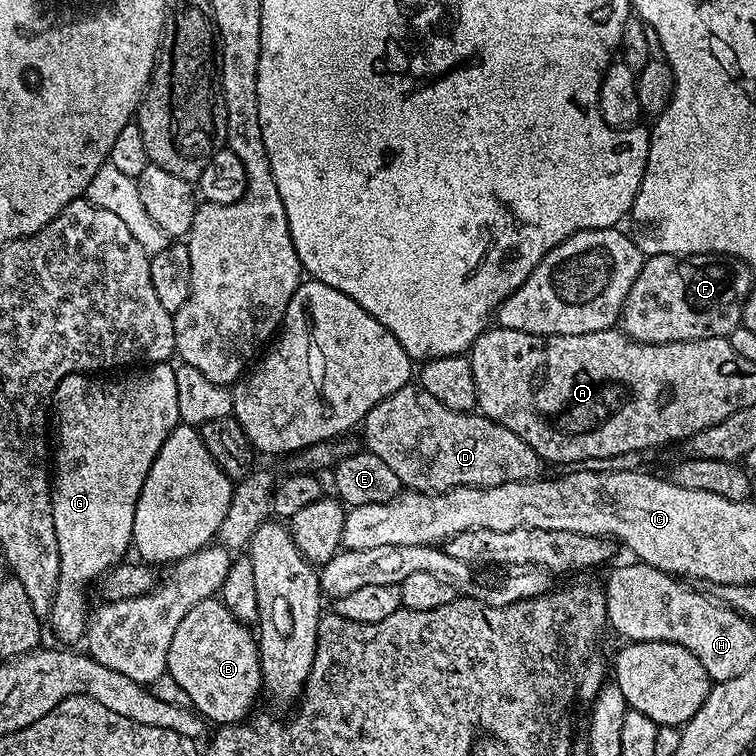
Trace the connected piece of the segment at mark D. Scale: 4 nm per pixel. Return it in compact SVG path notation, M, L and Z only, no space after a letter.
M412 382L408 383L402 390L390 394L390 398L378 402L378 406L369 410L362 421L363 428L363 447L367 451L378 454L378 458L382 458L382 462L386 462L386 466L390 466L390 470L394 470L394 474L398 474L401 485L413 492L448 492L451 488L489 488L490 486L502 486L511 480L535 480L541 475L542 461L539 454L530 446L526 446L526 442L522 442L522 438L518 438L518 434L514 434L514 430L506 430L506 426L502 426L493 420L487 420L486 417L479 414L450 410L446 406L442 406L442 402L438 402L438 398L430 398L430 394L426 394L423 388Z

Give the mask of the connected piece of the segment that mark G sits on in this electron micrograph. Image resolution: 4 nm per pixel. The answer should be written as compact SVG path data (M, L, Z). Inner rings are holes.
M171 363L154 364L145 367L143 370L132 370L127 374L116 374L113 380L107 380L104 374L85 374L75 372L66 378L62 378L62 382L58 382L56 393L51 398L50 404L54 409L54 420L56 416L56 440L54 436L54 475L51 477L52 486L52 513L54 514L54 534L58 538L58 562L60 563L60 577L58 578L58 588L54 594L54 606L52 607L52 615L50 623L56 631L56 636L61 645L72 646L75 640L79 641L83 637L84 629L88 626L88 618L90 615L90 607L88 608L88 596L84 591L89 588L93 582L99 581L104 573L115 568L117 564L125 559L124 556L130 552L132 548L132 531L134 530L134 510L138 506L138 498L142 494L142 486L146 474L150 474L150 466L154 466L154 458L158 454L158 450L162 450L162 442L166 442L166 438L176 425L181 423L178 414L178 378L176 377L176 368Z

